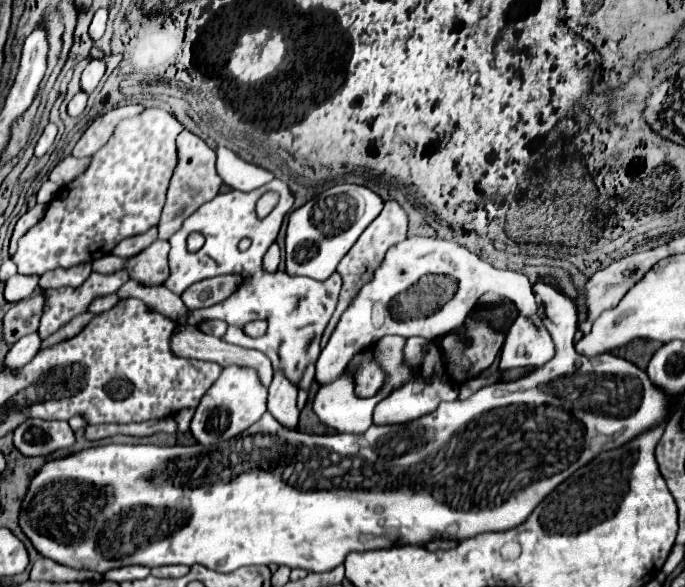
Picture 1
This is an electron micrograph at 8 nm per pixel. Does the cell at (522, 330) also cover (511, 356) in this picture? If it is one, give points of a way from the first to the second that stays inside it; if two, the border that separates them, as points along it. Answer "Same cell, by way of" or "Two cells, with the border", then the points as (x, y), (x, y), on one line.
Same cell, by way of (510, 355)

